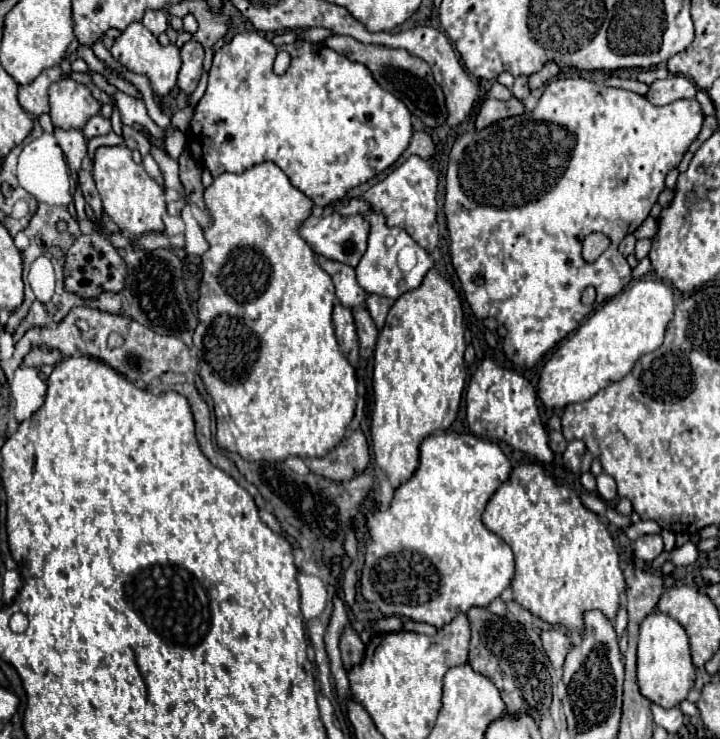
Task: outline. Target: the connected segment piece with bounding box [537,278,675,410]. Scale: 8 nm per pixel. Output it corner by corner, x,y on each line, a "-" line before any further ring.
645,278
629,286
629,290
611,298
603,308
595,310
571,336
567,336
555,354
545,360
537,394
547,410
561,410
567,404
591,400
599,390
627,376
633,364
647,352
663,344
663,334
673,318
673,292
655,278

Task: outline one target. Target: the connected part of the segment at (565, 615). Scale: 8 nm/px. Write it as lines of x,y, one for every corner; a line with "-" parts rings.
521,462
513,466
509,480
489,498
483,512
483,524
501,536
515,554
515,574
511,580
513,598
549,624
577,628
583,632
583,610
601,610
609,620
615,618
619,596
625,592
625,578
619,568
619,554
607,526
599,516
585,508
579,494
565,482
551,476
543,464

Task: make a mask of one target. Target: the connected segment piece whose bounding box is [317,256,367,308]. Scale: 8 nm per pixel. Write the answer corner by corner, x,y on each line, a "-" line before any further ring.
317,256
317,262
333,278
337,300
343,302
343,306
351,306
353,308
357,304
363,304
363,298
367,296
367,292
357,284
355,270
351,266
335,262
335,260
329,260
325,256

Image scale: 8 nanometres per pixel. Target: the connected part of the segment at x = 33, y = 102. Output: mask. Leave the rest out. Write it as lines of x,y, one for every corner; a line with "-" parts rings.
51,66
47,70
43,70
33,82
29,82
27,86
19,86
19,104
23,106
25,112
39,116
43,112
49,110
49,102
47,102
47,90
53,82
61,80
63,72
59,66

